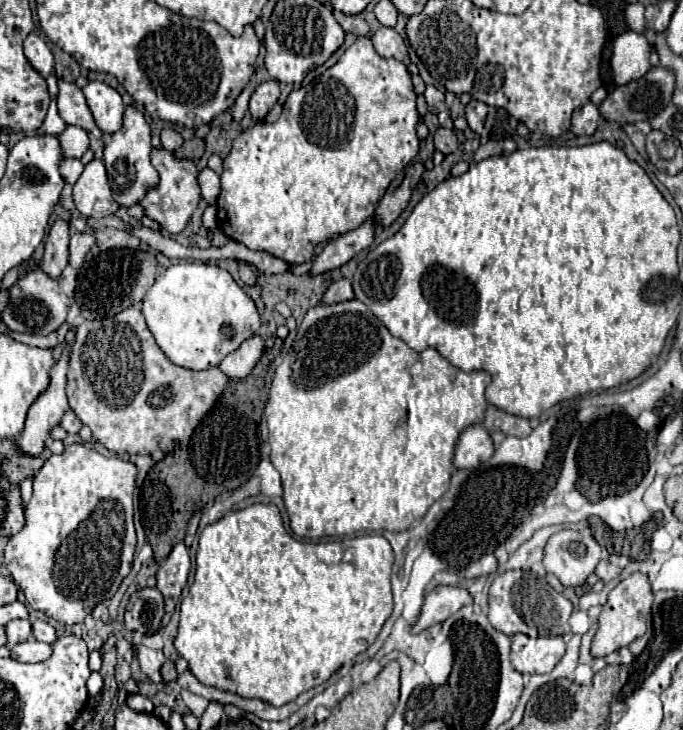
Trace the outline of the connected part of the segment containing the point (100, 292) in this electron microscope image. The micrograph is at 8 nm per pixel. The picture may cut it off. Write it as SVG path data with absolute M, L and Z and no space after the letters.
M109 249L85 261L79 269L75 301L85 319L113 317L127 307L141 307L141 299L157 277L155 253L139 249Z

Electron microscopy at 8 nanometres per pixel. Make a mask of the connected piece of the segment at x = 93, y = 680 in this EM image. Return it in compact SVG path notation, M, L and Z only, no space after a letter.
M91 673L91 677L87 679L87 693L89 697L97 697L103 691L103 677L99 673Z

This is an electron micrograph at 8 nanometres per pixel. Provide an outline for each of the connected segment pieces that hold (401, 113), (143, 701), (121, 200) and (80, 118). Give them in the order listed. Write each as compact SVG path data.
M359 37L349 49L345 49L345 53L339 57L339 61L329 67L321 77L317 77L317 81L313 81L307 87L301 87L297 91L291 91L287 101L283 103L283 111L281 117L271 123L257 123L253 129L241 133L235 141L233 141L233 149L229 153L229 157L223 163L223 173L221 173L221 193L217 199L217 219L219 219L219 227L221 231L229 237L235 239L243 245L247 245L249 249L255 251L267 251L283 261L287 261L289 265L293 263L305 263L313 259L313 249L319 243L327 243L333 237L343 235L345 231L357 229L367 217L371 217L381 201L381 197L385 195L387 187L391 185L391 181L403 171L403 167L417 157L419 153L419 139L415 135L417 125L421 123L417 107L415 107L415 91L413 91L413 83L411 83L411 75L407 71L407 67L401 61L395 59L383 59L377 55L373 43L367 37Z
M129 695L129 697L127 697L127 703L129 703L133 709L137 709L137 711L149 711L149 709L153 709L153 707L151 707L151 701L149 701L147 697L143 697L143 695Z
M129 105L125 109L123 127L111 135L111 141L105 145L105 157L103 157L107 175L109 175L109 185L113 191L113 201L119 207L131 207L139 203L145 197L145 193L159 183L159 173L151 165L149 153L151 153L149 123L141 109L135 109L133 105Z
M59 79L59 95L57 95L57 107L59 115L67 125L77 125L81 129L91 131L97 138L102 138L103 132L95 125L93 115L85 103L83 91L69 81Z

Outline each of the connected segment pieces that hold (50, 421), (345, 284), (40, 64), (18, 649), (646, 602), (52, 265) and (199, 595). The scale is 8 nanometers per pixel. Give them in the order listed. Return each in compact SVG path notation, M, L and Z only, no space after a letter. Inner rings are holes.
M69 347L57 359L57 363L51 369L51 383L45 393L39 395L39 399L31 405L25 421L23 435L17 439L17 445L23 453L39 455L45 447L45 439L49 437L49 431L53 425L57 425L67 411L67 395L65 395L65 383L67 383L67 363L69 363Z
M339 279L339 281L333 281L333 283L325 289L321 305L335 305L335 303L349 301L349 299L353 299L351 281L349 281L349 279Z
M37 33L27 35L27 39L23 43L23 49L25 49L27 61L33 65L33 69L41 77L49 77L53 73L53 53Z
M23 641L19 645L11 647L11 657L23 663L39 663L39 661L47 661L47 657L51 657L51 645L49 643L41 643L41 641Z
M633 573L631 577L623 579L609 593L607 603L603 605L603 611L601 611L599 623L597 623L599 627L597 627L597 633L591 643L591 655L605 657L621 647L627 647L635 639L639 639L645 633L645 623L647 623L647 615L651 613L651 605L653 605L653 591L651 591L651 583L645 575Z
M57 219L51 225L45 241L45 257L41 261L43 271L57 279L67 265L67 255L69 255L69 223L65 219Z
M255 503L251 507L245 507L241 511L233 511L219 521L207 525L201 531L199 537L199 549L197 549L197 569L195 569L195 581L189 589L189 595L181 601L181 621L179 621L179 635L175 639L175 647L181 657L187 659L189 671L203 683L211 685L223 691L237 693L241 697L249 699L261 699L275 707L281 707L303 691L325 683L335 671L341 669L345 661L351 661L355 655L365 651L375 637L379 635L385 619L393 611L393 595L391 595L391 567L393 567L393 549L389 541L379 533L367 533L349 537L343 541L329 541L329 543L305 543L293 539L285 527L279 509L273 503Z

